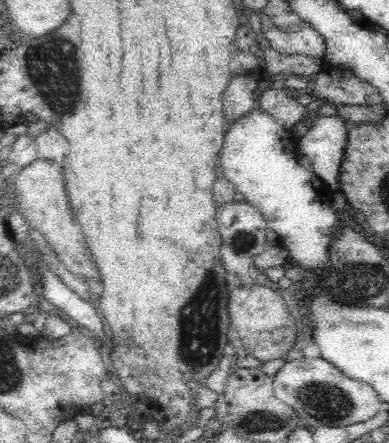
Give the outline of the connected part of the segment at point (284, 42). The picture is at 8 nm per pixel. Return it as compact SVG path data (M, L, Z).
M272 25L261 38L268 41L269 49L276 50L280 55L304 54L321 60L325 55L325 38L310 25L292 33L284 33Z

